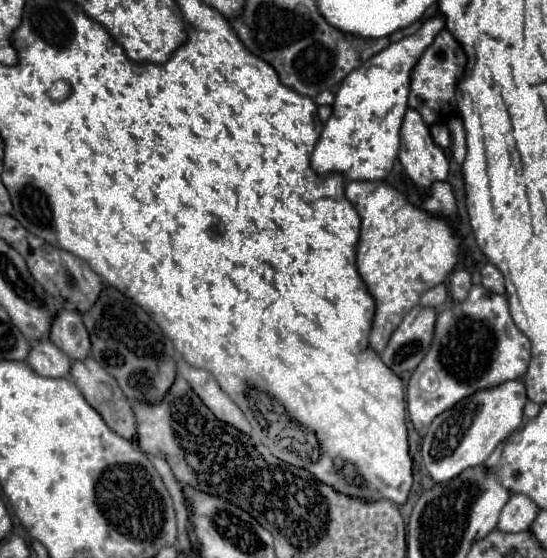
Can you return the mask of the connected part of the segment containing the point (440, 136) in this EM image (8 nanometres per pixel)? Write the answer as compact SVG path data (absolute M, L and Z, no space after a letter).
M433 124L431 126L431 136L433 136L433 140L435 140L435 144L439 148L447 150L451 146L451 134L449 134L449 130L447 130L445 124Z

